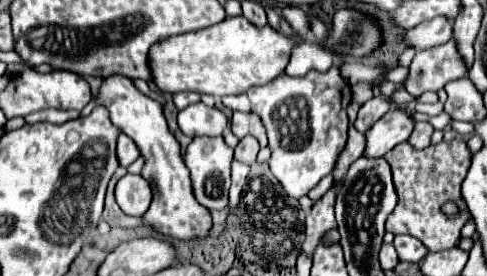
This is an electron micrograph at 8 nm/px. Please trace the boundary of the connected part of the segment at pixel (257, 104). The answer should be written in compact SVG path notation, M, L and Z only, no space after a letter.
M336 53L332 67L324 73L312 69L304 77L280 75L268 85L248 89L252 113L260 115L268 131L268 145L272 149L272 157L268 161L270 171L294 199L304 197L322 177L330 175L336 167L338 155L346 147L346 107L350 105L350 85L340 73L342 65L344 57Z

